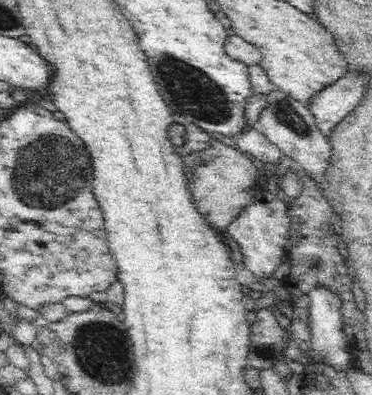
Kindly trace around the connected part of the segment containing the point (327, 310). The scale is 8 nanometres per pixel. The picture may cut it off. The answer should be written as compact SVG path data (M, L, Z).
M317 287L309 292L311 347L312 356L309 360L317 364L325 364L339 371L347 371L351 363L350 338L344 326L341 300L337 294L327 288Z

